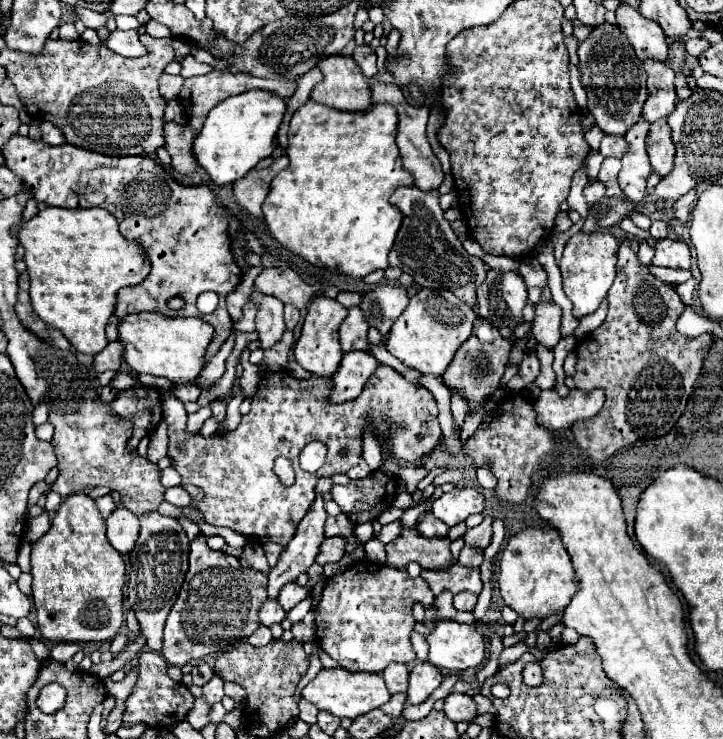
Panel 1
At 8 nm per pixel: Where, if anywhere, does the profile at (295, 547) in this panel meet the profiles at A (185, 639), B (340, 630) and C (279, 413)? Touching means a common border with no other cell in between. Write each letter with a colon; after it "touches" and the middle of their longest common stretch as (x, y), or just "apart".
A: touches (266, 586)
B: apart
C: touches (300, 520)

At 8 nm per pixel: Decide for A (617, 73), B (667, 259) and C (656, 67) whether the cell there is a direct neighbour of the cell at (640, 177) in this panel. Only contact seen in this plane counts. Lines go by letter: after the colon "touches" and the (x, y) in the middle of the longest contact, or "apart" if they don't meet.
A: touches (632, 126)
B: apart
C: touches (646, 119)

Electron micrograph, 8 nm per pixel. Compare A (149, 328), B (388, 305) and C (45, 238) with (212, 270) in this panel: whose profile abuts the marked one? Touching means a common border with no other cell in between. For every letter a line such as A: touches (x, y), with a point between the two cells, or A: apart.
A: touches (179, 316)
B: apart
C: touches (123, 238)

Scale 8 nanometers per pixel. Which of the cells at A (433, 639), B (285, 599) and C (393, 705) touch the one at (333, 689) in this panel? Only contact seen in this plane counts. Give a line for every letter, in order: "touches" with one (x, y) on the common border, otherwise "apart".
A: apart
B: apart
C: touches (386, 702)

